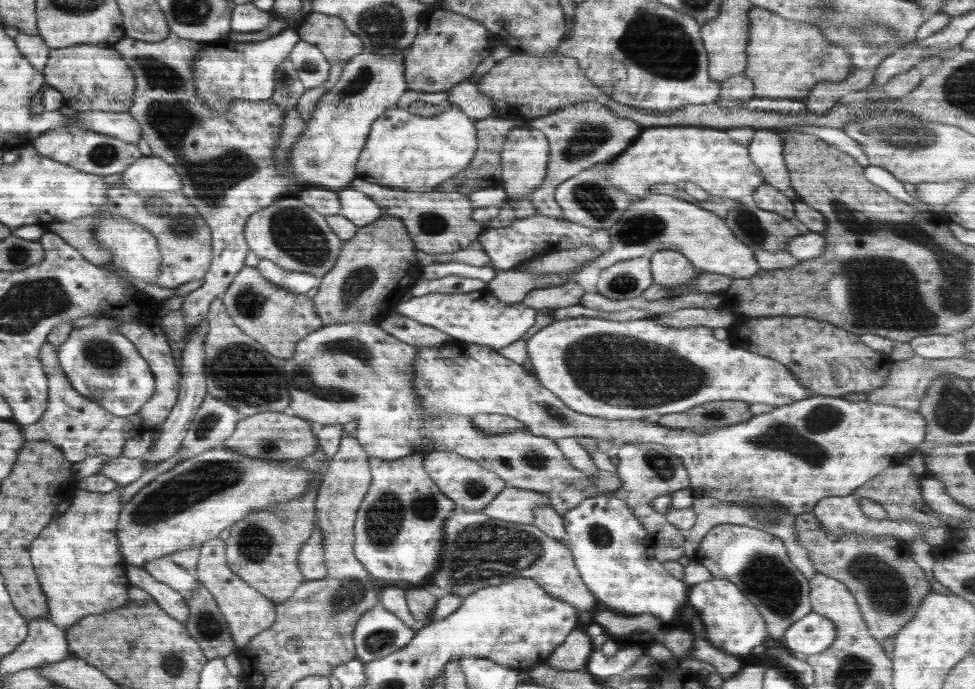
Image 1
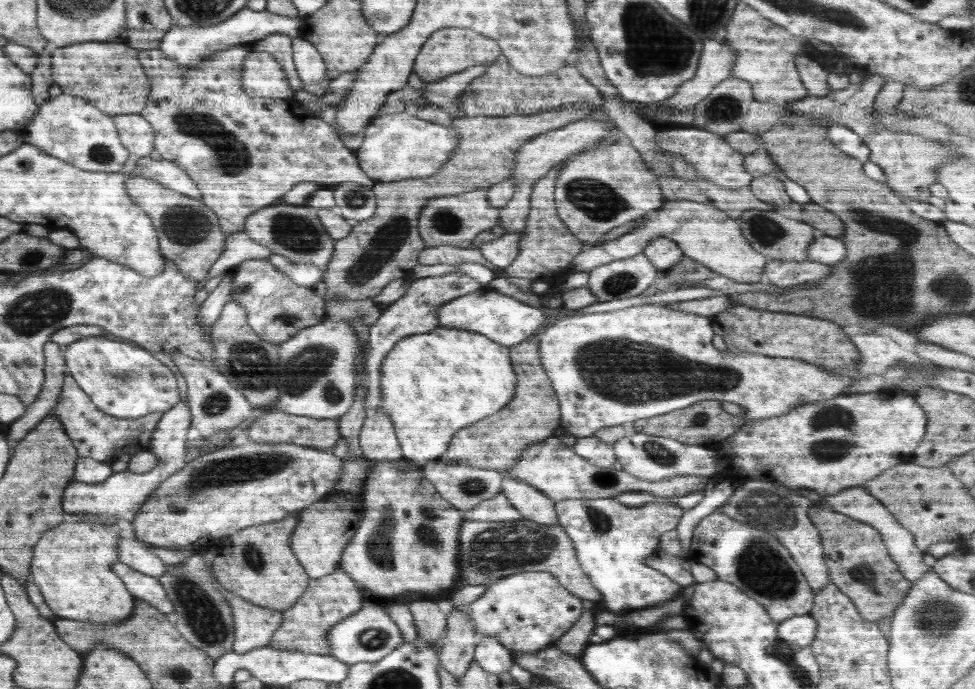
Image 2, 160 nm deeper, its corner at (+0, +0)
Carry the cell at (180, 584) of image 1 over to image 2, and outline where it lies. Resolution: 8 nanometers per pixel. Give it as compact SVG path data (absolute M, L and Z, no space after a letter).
M120 539L117 546L119 546L117 550L119 560L134 570L141 571L142 574L158 578L167 569L168 564L162 562L150 546L140 541Z

